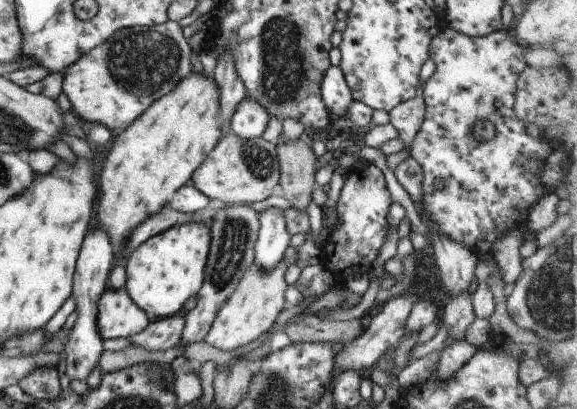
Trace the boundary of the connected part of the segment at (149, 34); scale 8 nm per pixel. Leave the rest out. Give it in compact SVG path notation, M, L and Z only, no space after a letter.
M168 20L161 25L123 28L112 33L100 46L83 54L67 67L63 76L61 91L71 103L71 111L85 126L95 123L103 125L110 132L123 131L125 126L140 117L153 102L168 94L190 74L189 57L192 52L189 43L182 36L181 29L174 21Z

